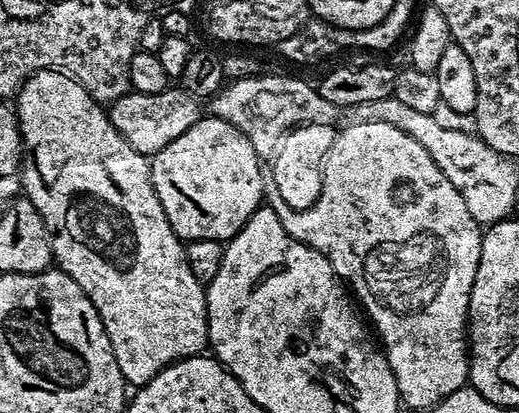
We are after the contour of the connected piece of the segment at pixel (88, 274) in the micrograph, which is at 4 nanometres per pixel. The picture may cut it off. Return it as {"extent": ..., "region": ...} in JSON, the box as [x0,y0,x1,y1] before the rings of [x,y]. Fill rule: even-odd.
{"extent":[16,70,209,388],"region":[[[35,70],[23,81],[22,89],[16,95],[16,113],[18,116],[18,131],[22,137],[22,149],[24,151],[20,163],[22,176],[21,189],[25,197],[40,212],[44,220],[46,230],[50,234],[50,247],[54,253],[53,261],[57,269],[64,271],[92,300],[100,320],[104,324],[104,332],[108,332],[108,340],[112,344],[112,356],[116,356],[116,364],[120,364],[120,372],[124,380],[131,387],[137,388],[148,384],[152,376],[159,374],[165,366],[179,362],[185,358],[199,357],[209,347],[208,336],[208,312],[206,311],[206,286],[192,276],[192,268],[188,268],[186,259],[186,247],[183,239],[168,224],[168,216],[164,216],[164,208],[160,204],[160,196],[156,196],[152,176],[150,175],[150,158],[145,154],[138,154],[120,132],[111,124],[107,111],[84,89],[74,78],[62,74],[59,70]]]}

